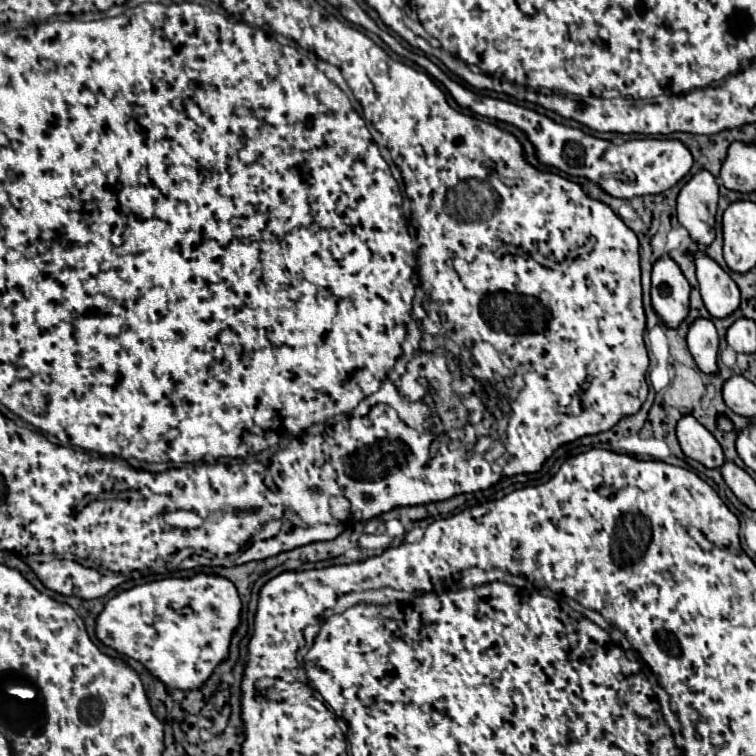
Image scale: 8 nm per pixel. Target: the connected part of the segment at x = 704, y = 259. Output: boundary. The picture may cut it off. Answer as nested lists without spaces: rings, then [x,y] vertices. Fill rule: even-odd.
[[[703,250],[695,254],[695,264],[697,264],[697,280],[699,280],[701,298],[707,312],[713,318],[731,316],[739,308],[739,302],[741,302],[737,284]]]

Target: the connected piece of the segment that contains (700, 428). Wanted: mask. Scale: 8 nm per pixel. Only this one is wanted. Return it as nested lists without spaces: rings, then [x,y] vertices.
[[[683,416],[677,424],[677,438],[687,458],[701,462],[705,468],[721,468],[725,454],[713,434],[693,416]]]

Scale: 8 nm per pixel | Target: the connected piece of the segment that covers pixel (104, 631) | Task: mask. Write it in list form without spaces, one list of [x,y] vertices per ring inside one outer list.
[[[197,574],[193,578],[165,578],[143,586],[135,586],[111,598],[95,620],[97,638],[137,662],[141,662],[157,680],[177,690],[199,690],[213,670],[229,658],[233,632],[241,622],[241,598],[231,580],[221,576]]]

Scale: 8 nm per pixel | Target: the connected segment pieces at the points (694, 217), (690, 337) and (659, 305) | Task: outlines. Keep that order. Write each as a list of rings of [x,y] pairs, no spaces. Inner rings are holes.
[[[707,170],[695,174],[677,196],[677,216],[691,240],[699,246],[709,246],[715,240],[719,188]]]
[[[699,318],[693,322],[687,334],[687,346],[695,358],[697,368],[703,374],[715,374],[717,366],[717,352],[719,352],[719,336],[711,320]]]
[[[671,258],[653,264],[651,304],[667,328],[679,328],[689,314],[689,282]]]

